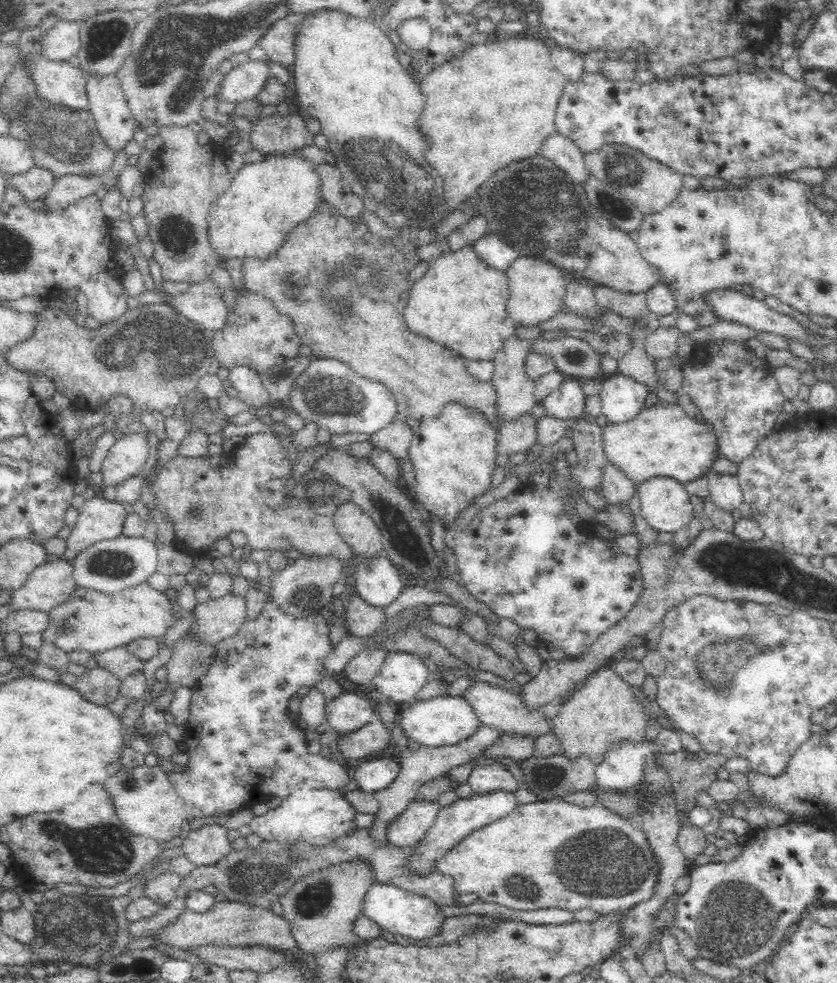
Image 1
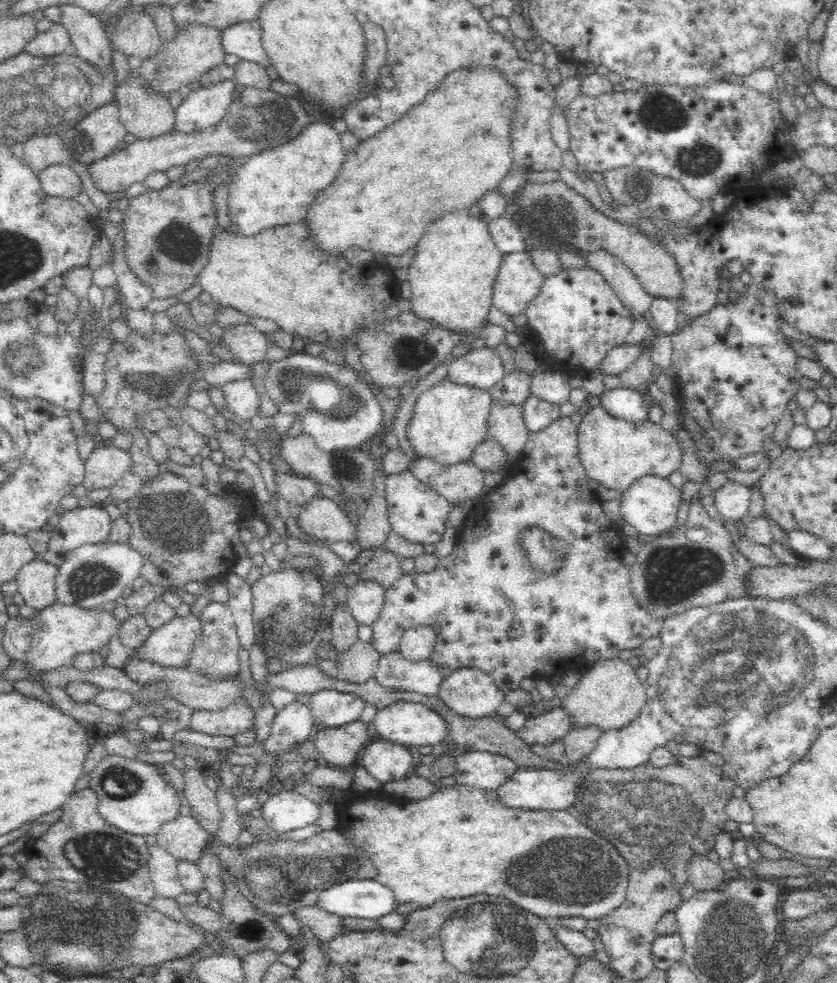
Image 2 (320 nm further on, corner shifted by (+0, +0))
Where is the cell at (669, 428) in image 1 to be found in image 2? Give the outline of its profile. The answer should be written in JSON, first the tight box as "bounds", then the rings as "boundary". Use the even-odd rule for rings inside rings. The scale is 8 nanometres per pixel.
{"bounds":[577,406,681,493],"boundary":[[[594,406],[582,416],[577,425],[578,461],[586,475],[605,489],[624,493],[638,478],[658,476],[667,478],[681,465],[680,445],[659,424],[649,419],[628,422],[614,418],[602,406]]]}

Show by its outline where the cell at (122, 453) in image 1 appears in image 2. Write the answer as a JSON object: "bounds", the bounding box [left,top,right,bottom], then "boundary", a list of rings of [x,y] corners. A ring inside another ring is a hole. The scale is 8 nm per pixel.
{"bounds":[81,444,130,491],"boundary":[[[100,444],[84,462],[84,479],[81,485],[87,491],[112,489],[130,469],[130,453],[114,445]]]}

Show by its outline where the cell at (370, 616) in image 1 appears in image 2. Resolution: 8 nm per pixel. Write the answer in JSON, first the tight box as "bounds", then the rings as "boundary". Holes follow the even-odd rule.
{"bounds":[328,603,358,655],"boundary":[[[336,603],[332,608],[333,613],[328,613],[332,618],[329,622],[329,628],[332,631],[330,644],[334,646],[336,652],[341,655],[352,646],[354,642],[358,642],[358,622],[352,617],[349,606],[345,603]]]}

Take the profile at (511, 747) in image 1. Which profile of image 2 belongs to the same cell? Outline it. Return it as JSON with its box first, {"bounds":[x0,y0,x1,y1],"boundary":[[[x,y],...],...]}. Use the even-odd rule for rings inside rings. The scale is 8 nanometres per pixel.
{"bounds":[517,706,572,745],"boundary":[[[557,706],[545,714],[527,718],[517,733],[526,744],[546,745],[563,738],[572,727],[571,714]]]}

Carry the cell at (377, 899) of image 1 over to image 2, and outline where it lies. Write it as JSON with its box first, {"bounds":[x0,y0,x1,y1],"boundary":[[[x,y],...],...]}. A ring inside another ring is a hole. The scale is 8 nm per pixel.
{"bounds":[316,878,396,920],"boundary":[[[352,878],[318,892],[316,907],[344,917],[376,920],[396,908],[394,893],[374,879]]]}

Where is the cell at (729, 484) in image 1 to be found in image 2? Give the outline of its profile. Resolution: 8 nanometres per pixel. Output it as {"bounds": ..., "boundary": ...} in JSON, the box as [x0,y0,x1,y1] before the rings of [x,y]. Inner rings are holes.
{"bounds":[714,481,751,522],"boundary":[[[728,481],[720,490],[715,490],[714,504],[720,513],[720,521],[737,522],[739,519],[748,519],[751,489],[751,487]]]}

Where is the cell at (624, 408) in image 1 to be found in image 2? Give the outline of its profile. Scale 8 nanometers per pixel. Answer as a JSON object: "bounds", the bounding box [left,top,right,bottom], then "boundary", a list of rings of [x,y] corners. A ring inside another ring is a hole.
{"bounds":[599,386,650,422],"boundary":[[[618,386],[612,390],[606,389],[599,397],[601,405],[614,418],[628,422],[644,422],[648,419],[650,404],[642,397],[640,391]]]}

